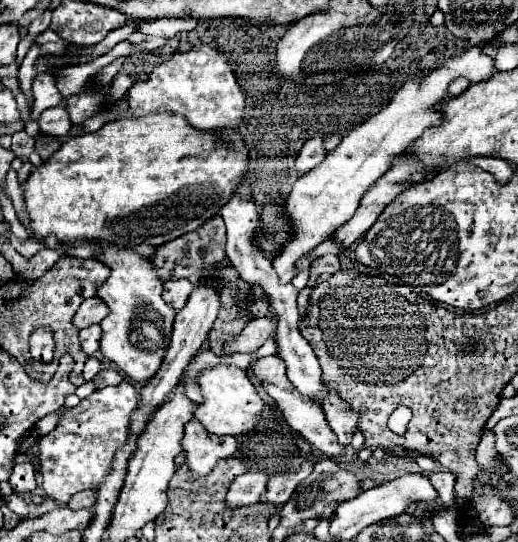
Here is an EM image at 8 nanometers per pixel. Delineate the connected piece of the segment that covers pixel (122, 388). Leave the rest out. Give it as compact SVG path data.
M123 381L115 387L97 389L89 399L83 399L77 407L65 409L57 427L39 437L39 463L43 471L43 491L47 497L69 503L69 499L83 489L97 489L113 469L113 457L119 447L129 439L131 413L139 407L137 389Z

